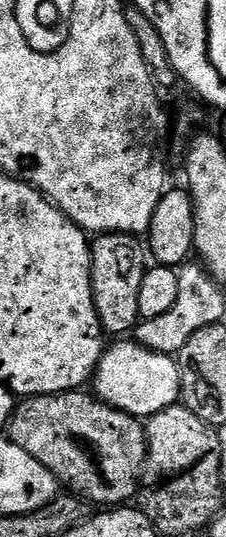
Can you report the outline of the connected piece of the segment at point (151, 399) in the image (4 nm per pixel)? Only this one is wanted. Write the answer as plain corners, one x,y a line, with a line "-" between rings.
114,341
102,352
98,370
92,376
92,391
103,402
116,410
145,421
151,415
175,406
179,402
182,386
177,362
169,355
150,351
136,341

